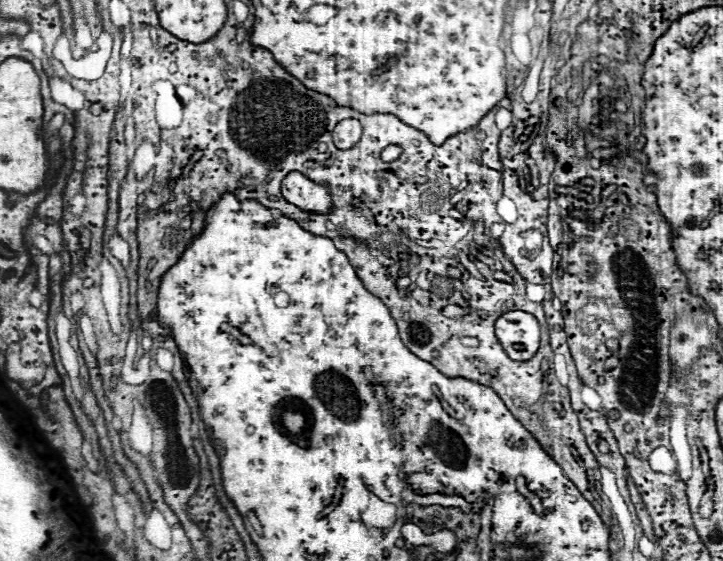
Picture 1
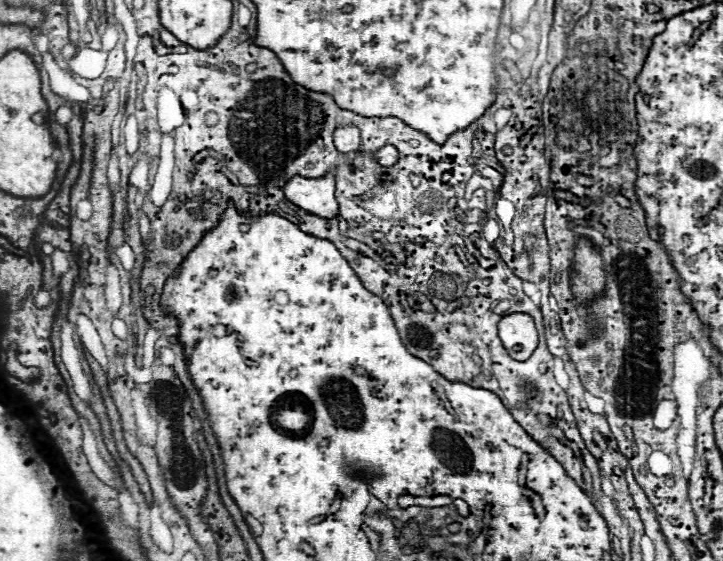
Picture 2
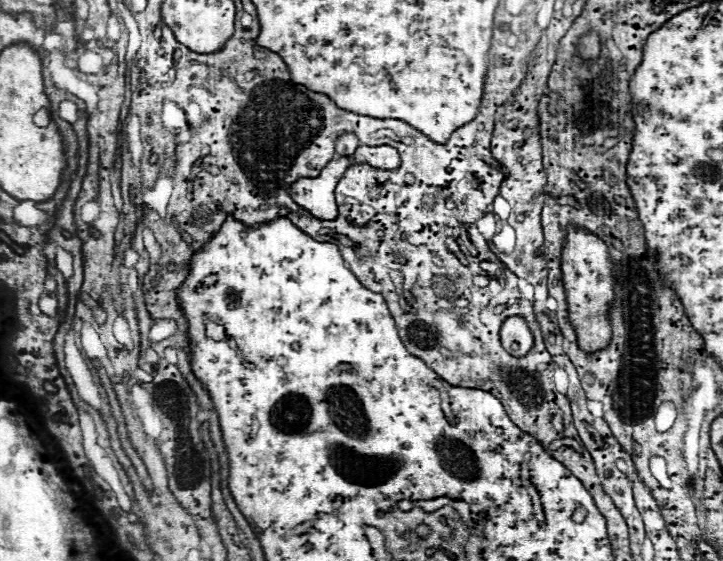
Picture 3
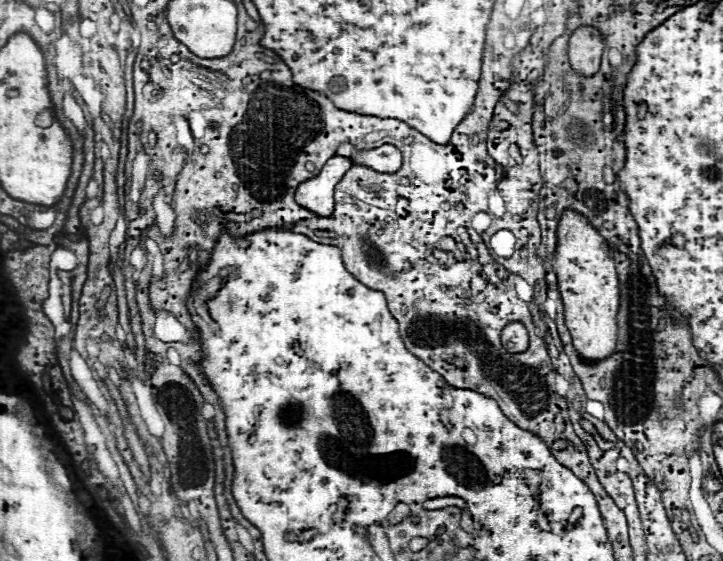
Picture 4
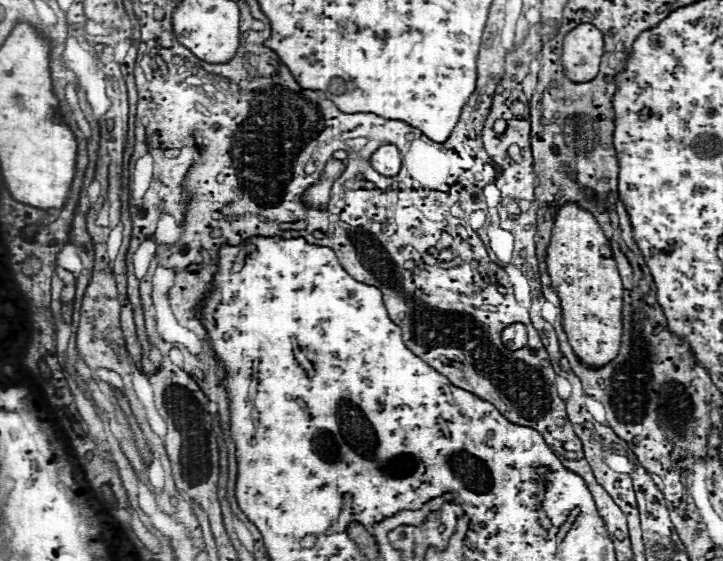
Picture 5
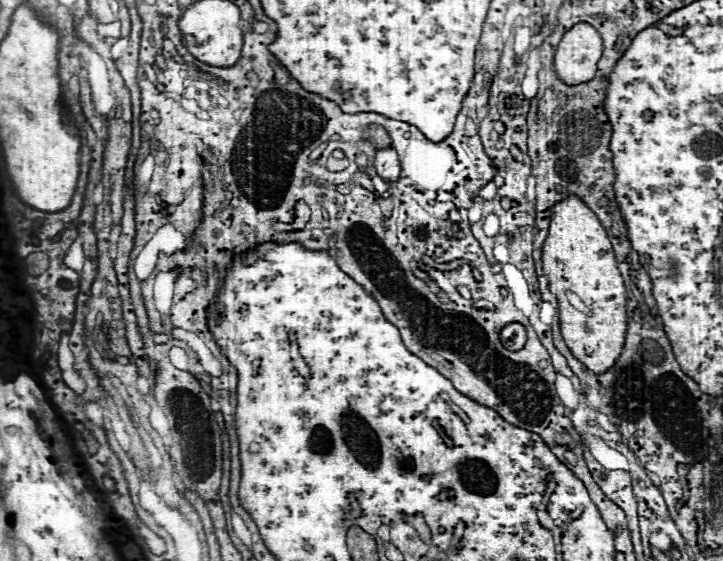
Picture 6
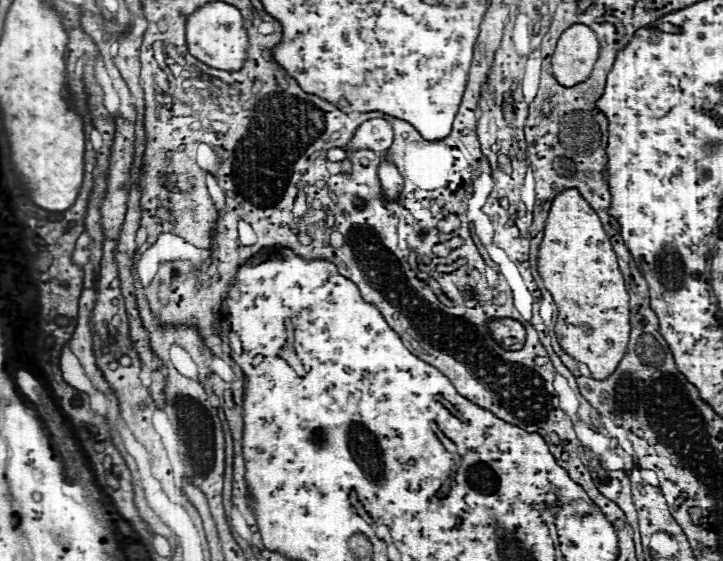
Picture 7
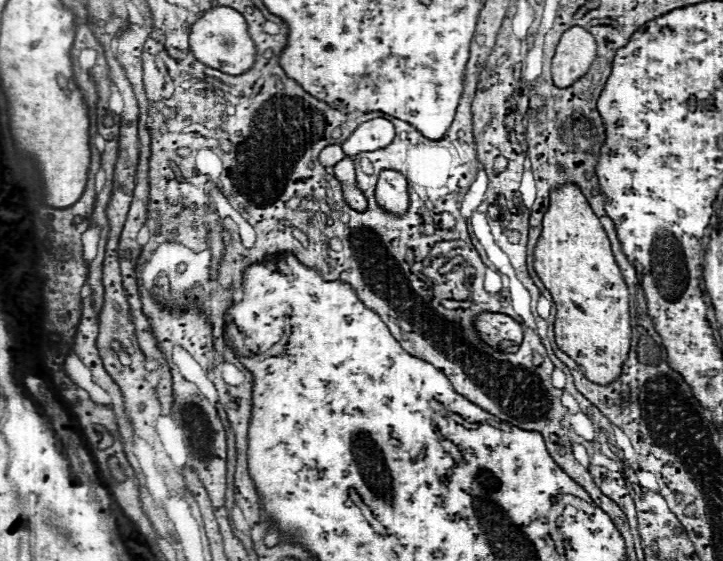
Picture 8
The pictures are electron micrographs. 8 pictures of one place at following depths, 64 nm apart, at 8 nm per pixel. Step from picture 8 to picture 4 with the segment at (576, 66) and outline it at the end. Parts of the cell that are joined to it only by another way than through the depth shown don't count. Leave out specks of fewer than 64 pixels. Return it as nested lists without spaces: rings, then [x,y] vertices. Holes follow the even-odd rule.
[[[578,28],[570,38],[568,58],[572,68],[582,76],[592,76],[600,68],[602,57],[602,36],[596,28]]]

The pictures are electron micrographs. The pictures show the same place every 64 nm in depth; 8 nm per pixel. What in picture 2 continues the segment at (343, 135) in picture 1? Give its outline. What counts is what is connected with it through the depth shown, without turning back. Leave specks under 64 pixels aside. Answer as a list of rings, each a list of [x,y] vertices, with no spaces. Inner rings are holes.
[[[352,124],[344,126],[344,128],[338,128],[334,132],[334,144],[336,144],[338,152],[342,152],[342,154],[358,150],[360,148],[360,130]]]

